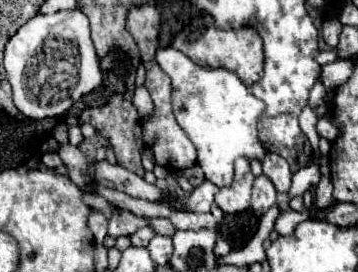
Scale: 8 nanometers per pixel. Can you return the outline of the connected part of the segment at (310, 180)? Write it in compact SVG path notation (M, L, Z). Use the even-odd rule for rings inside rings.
M313 158L311 164L299 168L295 174L293 174L293 184L289 188L289 196L299 196L303 192L307 192L311 186L317 186L321 180L321 170L319 170L319 160Z

